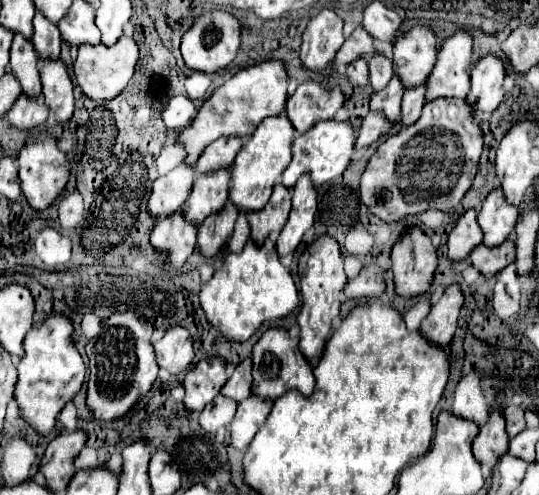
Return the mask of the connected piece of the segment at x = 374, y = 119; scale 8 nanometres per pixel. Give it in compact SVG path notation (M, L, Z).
M369 113L361 123L361 129L359 129L359 135L355 141L355 149L359 151L359 149L379 141L379 137L387 135L391 127L393 127L393 123L389 123L381 113Z

